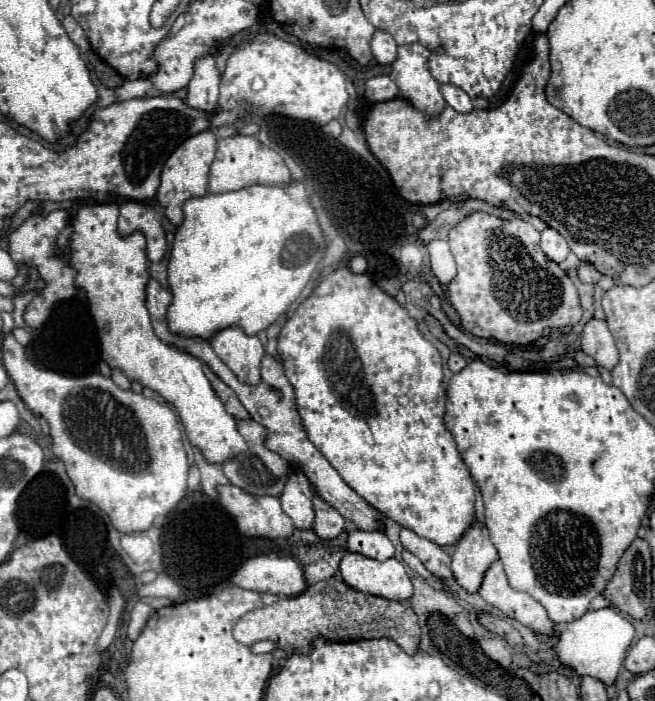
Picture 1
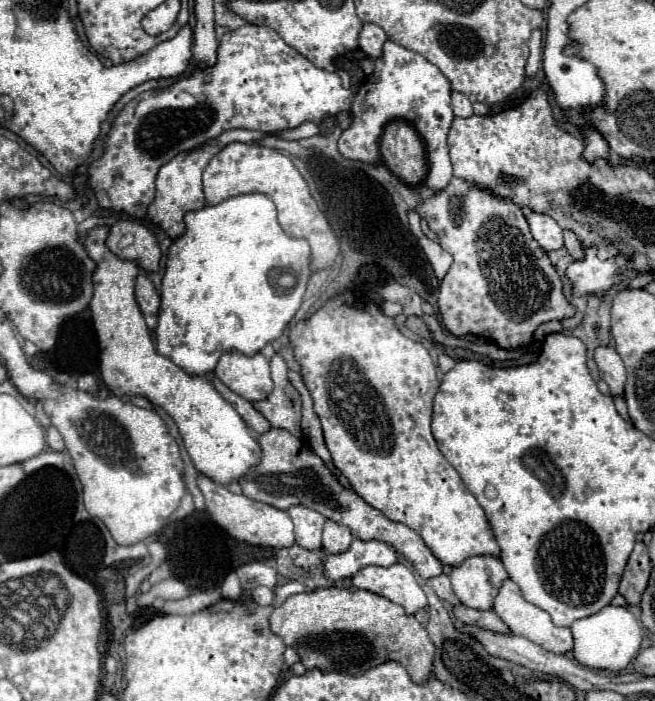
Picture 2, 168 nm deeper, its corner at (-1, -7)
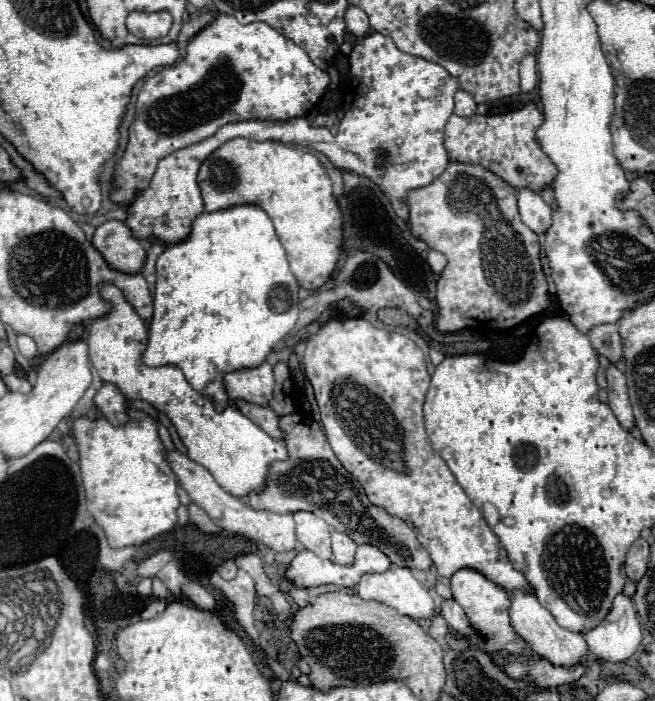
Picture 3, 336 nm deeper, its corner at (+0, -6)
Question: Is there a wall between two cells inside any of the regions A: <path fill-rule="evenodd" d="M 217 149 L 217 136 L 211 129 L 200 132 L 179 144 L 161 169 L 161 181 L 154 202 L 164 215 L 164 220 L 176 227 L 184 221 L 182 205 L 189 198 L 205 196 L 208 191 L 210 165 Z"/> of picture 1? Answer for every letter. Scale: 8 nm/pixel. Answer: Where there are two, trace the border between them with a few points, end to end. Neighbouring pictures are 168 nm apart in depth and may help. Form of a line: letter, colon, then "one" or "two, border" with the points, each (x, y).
A: one

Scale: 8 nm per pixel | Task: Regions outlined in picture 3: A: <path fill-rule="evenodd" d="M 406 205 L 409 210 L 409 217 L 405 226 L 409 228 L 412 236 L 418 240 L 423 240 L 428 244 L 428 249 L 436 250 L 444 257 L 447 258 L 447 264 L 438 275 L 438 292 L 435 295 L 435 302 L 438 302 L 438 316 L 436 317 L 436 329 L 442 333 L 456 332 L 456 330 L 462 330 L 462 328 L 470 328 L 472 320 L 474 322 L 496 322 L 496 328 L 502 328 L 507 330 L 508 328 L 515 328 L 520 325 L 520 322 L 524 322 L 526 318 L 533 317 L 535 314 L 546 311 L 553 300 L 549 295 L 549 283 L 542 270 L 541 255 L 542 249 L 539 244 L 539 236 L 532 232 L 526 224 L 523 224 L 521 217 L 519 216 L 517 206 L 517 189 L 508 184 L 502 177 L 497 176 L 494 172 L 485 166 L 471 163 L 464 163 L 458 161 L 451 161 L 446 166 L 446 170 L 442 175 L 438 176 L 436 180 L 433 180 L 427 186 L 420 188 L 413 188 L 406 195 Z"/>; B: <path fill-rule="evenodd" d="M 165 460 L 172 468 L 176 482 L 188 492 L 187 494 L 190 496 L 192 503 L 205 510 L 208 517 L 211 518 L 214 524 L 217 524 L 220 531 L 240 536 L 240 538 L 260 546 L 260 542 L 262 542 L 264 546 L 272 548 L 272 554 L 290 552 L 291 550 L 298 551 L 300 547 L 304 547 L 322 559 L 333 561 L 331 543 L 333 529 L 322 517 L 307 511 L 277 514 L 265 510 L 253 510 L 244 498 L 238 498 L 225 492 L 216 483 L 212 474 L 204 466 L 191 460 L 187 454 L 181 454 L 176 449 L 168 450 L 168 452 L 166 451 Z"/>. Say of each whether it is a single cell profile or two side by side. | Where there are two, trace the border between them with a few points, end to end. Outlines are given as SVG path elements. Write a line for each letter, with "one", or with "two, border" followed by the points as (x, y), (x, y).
A: one
B: two, border (292, 513), (294, 533), (300, 546)

